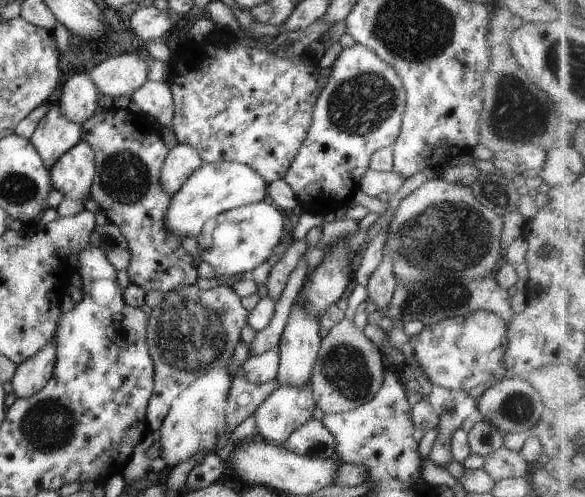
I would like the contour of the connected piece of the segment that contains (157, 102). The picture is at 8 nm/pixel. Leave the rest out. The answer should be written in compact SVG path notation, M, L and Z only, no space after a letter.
M147 80L130 98L139 106L142 114L150 114L162 127L169 127L174 106L173 95L167 83Z

